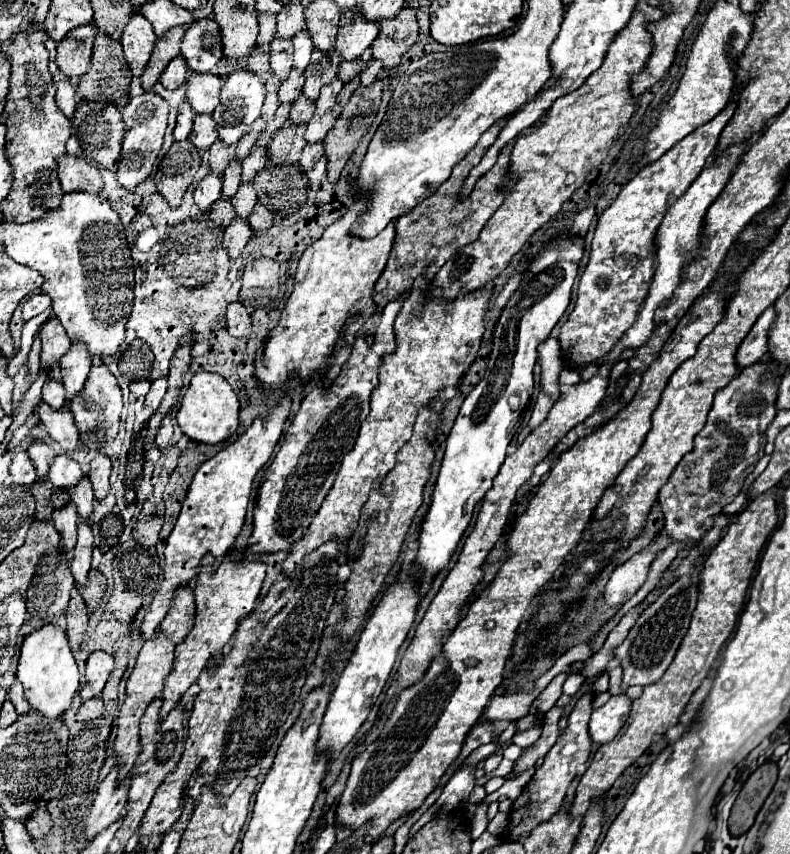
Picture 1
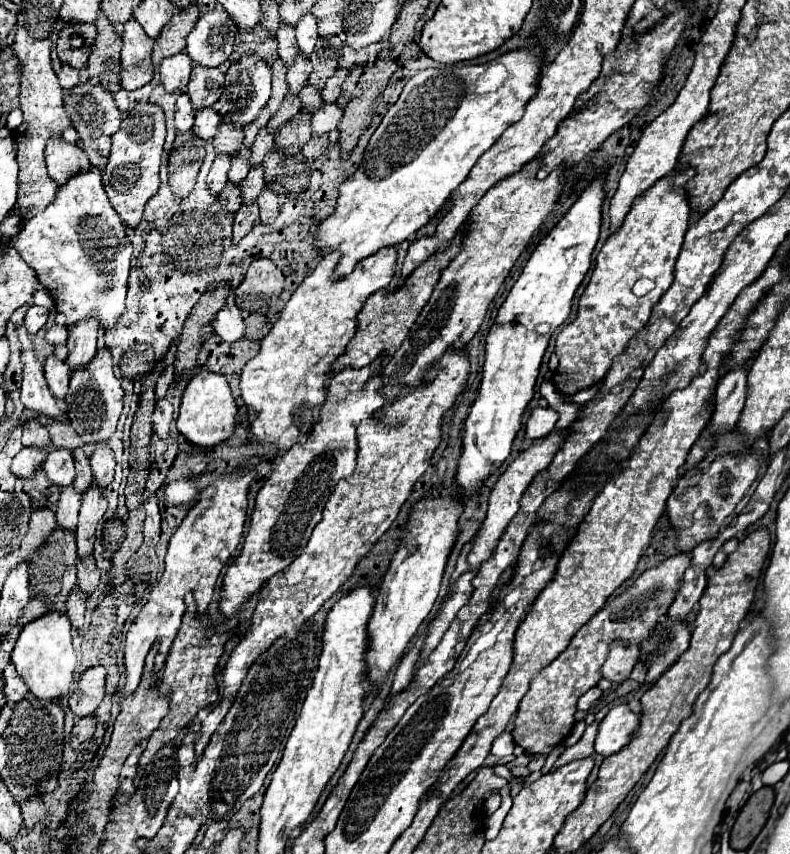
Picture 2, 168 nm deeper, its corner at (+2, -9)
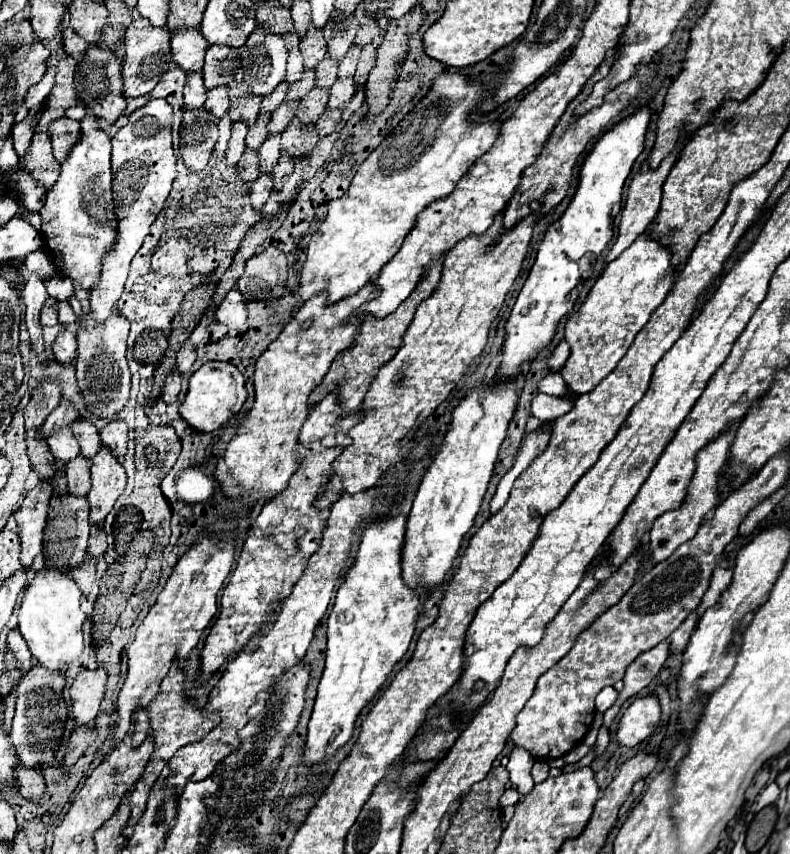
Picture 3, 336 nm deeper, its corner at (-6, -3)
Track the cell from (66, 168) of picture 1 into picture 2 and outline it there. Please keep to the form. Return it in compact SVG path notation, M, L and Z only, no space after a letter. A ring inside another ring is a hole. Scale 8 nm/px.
M52 139L46 145L46 165L48 165L48 175L58 183L66 183L74 171L82 171L82 167L90 167L90 161L86 153L76 147L66 143L64 139Z

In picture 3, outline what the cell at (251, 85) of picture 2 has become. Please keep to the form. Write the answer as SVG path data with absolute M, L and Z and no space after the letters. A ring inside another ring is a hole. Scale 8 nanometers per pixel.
M258 27L242 47L242 69L244 69L244 83L252 87L252 93L258 97L264 97L276 89L276 85L286 75L286 61L288 61L288 49L284 43L284 37L266 29Z

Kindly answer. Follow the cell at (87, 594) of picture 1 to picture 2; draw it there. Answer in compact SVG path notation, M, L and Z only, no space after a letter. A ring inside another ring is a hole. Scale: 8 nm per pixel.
M94 557L78 561L78 587L82 593L92 595L100 583L100 571L94 565Z

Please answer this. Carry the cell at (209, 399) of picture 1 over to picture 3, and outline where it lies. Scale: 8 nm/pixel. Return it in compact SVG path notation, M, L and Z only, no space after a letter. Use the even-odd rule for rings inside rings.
M208 361L198 371L192 373L188 381L188 393L180 403L178 411L194 429L210 433L222 427L232 415L236 415L242 409L244 401L246 401L246 387L238 367L222 361Z

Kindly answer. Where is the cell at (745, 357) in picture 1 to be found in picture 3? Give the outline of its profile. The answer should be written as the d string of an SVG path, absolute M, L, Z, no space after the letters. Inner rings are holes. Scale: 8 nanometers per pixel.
M730 425L730 429L726 433L718 435L714 441L710 441L706 445L706 449L700 449L698 451L698 457L696 457L696 473L694 473L692 483L688 487L688 497L684 499L684 503L682 503L680 509L668 511L662 517L658 517L656 523L654 523L654 527L652 527L652 531L650 531L650 555L648 555L648 559L650 559L652 565L668 559L682 543L690 541L696 535L696 531L698 531L702 519L706 517L706 513L712 511L718 505L718 473L720 473L722 465L728 459L728 449L730 449L730 445L734 441L736 429L738 427Z

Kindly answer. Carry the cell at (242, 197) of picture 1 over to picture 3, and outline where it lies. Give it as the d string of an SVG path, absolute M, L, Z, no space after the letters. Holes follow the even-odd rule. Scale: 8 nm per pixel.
M268 135L268 139L262 143L258 155L260 155L260 171L272 173L274 165L278 163L278 157L280 157L280 135Z

